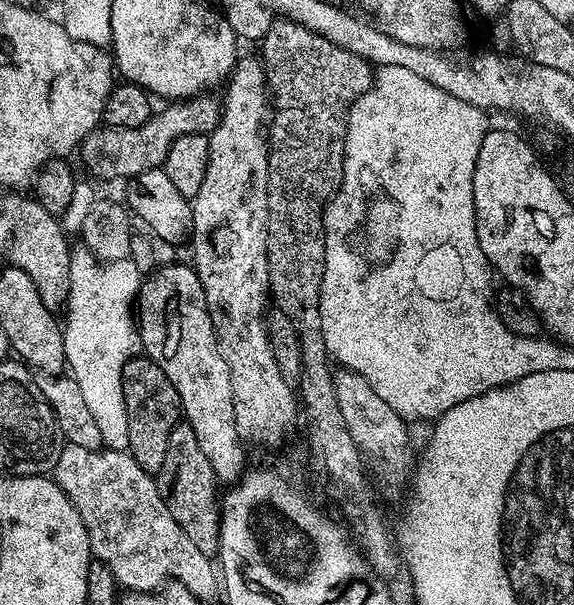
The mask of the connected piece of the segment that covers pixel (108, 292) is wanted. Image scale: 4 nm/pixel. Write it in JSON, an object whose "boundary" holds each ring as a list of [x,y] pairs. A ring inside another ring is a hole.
{"boundary":[[[84,245],[76,246],[72,250],[71,265],[73,273],[65,307],[67,317],[63,319],[67,367],[72,378],[80,386],[81,394],[88,404],[88,410],[92,411],[97,429],[101,431],[104,446],[108,450],[128,450],[129,421],[128,409],[124,401],[123,373],[128,361],[136,358],[142,350],[139,329],[135,320],[135,304],[138,300],[143,273],[132,258],[105,263],[98,260]]]}

